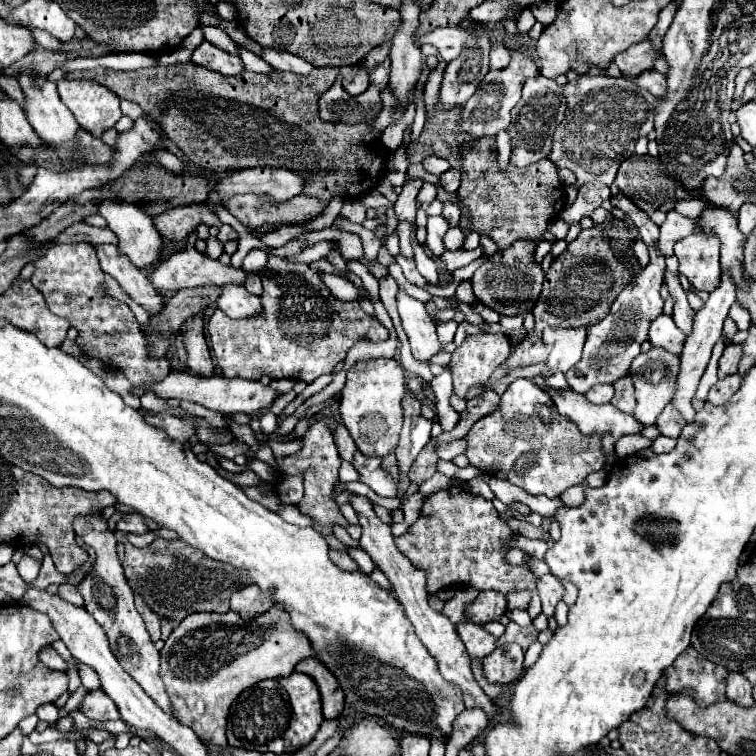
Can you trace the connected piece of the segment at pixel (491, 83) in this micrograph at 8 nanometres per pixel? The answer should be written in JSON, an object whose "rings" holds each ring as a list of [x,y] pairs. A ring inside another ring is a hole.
{"rings":[[[513,51],[511,63],[505,69],[489,71],[487,77],[483,79],[483,83],[479,85],[479,89],[475,91],[475,95],[471,95],[471,101],[465,103],[465,109],[461,113],[461,129],[475,135],[475,137],[493,137],[499,131],[507,129],[511,123],[509,113],[521,97],[523,83],[529,77],[537,77],[537,75],[539,75],[539,67],[531,59],[531,55],[527,51]]]}

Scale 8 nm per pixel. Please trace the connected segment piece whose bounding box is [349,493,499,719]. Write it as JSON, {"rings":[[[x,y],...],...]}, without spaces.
{"rings":[[[349,495],[349,503],[353,505],[357,517],[359,517],[359,525],[363,529],[363,535],[359,539],[359,545],[361,549],[365,549],[369,553],[369,557],[381,567],[381,571],[387,575],[387,579],[391,581],[391,585],[395,587],[395,593],[401,601],[401,605],[405,607],[405,613],[409,617],[409,621],[413,623],[415,627],[415,633],[417,637],[421,639],[421,643],[427,647],[427,651],[437,659],[439,663],[439,671],[443,675],[445,681],[457,685],[463,693],[463,703],[467,705],[467,709],[473,709],[473,707],[481,707],[487,717],[495,717],[499,713],[499,707],[483,693],[483,689],[479,687],[479,683],[475,681],[473,677],[473,671],[471,671],[471,659],[467,657],[467,651],[463,649],[463,643],[459,641],[459,635],[455,633],[455,625],[439,611],[431,609],[429,607],[429,595],[425,591],[425,573],[415,569],[407,557],[403,557],[397,547],[395,547],[395,541],[393,541],[393,533],[391,533],[391,525],[389,523],[383,523],[377,513],[373,511],[373,503],[367,499],[367,497],[361,497],[361,495]]]}

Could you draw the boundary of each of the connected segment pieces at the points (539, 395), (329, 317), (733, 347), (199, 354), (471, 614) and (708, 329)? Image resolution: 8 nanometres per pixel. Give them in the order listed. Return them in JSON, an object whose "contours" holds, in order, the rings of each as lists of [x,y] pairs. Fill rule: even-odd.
{"contours":[[[[515,379],[503,393],[499,407],[471,427],[465,455],[471,467],[505,479],[529,495],[547,497],[559,497],[565,489],[581,485],[589,473],[607,465],[599,435],[581,433],[571,419],[557,413],[551,399],[529,379]]],[[[271,257],[267,267],[277,271],[277,277],[263,279],[263,315],[251,319],[251,321],[231,321],[227,315],[217,308],[207,323],[211,349],[217,357],[217,365],[221,367],[225,377],[243,377],[243,379],[261,379],[261,375],[269,375],[271,379],[295,379],[311,383],[313,379],[333,373],[335,365],[341,363],[347,355],[347,351],[361,341],[363,337],[371,341],[385,341],[389,337],[389,331],[371,315],[367,315],[357,301],[335,301],[327,289],[323,289],[323,283],[319,281],[317,271],[327,273],[339,273],[327,259],[319,259],[311,265],[301,263],[289,263],[283,257]]],[[[729,343],[729,345],[725,347],[725,351],[723,351],[721,359],[719,359],[719,379],[737,373],[741,355],[743,355],[743,345],[739,345],[739,343]]],[[[201,315],[189,317],[183,327],[179,329],[183,333],[183,343],[187,349],[187,367],[191,373],[201,375],[201,377],[209,377],[213,375],[213,359],[205,341],[205,321]]],[[[481,591],[473,603],[465,607],[465,619],[475,625],[497,621],[507,611],[505,595],[499,591]]],[[[723,273],[721,277],[721,285],[719,289],[715,289],[707,303],[697,311],[695,315],[695,323],[693,323],[693,333],[687,337],[685,341],[685,347],[683,347],[683,353],[681,353],[681,371],[677,375],[677,385],[675,385],[675,395],[671,399],[671,403],[675,405],[675,409],[685,417],[685,421],[689,423],[691,417],[695,417],[695,409],[693,409],[691,401],[695,397],[695,391],[697,391],[697,385],[699,385],[699,379],[701,375],[705,373],[705,367],[711,359],[711,349],[715,345],[715,341],[721,337],[723,333],[723,321],[729,313],[729,307],[735,303],[735,287],[731,285],[731,279],[727,273]]]]}

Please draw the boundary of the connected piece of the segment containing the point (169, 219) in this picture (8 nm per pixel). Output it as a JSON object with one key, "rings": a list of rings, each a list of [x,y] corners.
{"rings":[[[209,197],[201,203],[193,203],[187,207],[175,207],[169,209],[161,215],[157,215],[153,219],[155,229],[161,233],[161,237],[165,237],[167,241],[183,241],[189,233],[193,233],[197,229],[199,223],[205,223],[209,227],[221,227],[219,217],[211,211],[211,205],[215,201],[211,201]]]}

